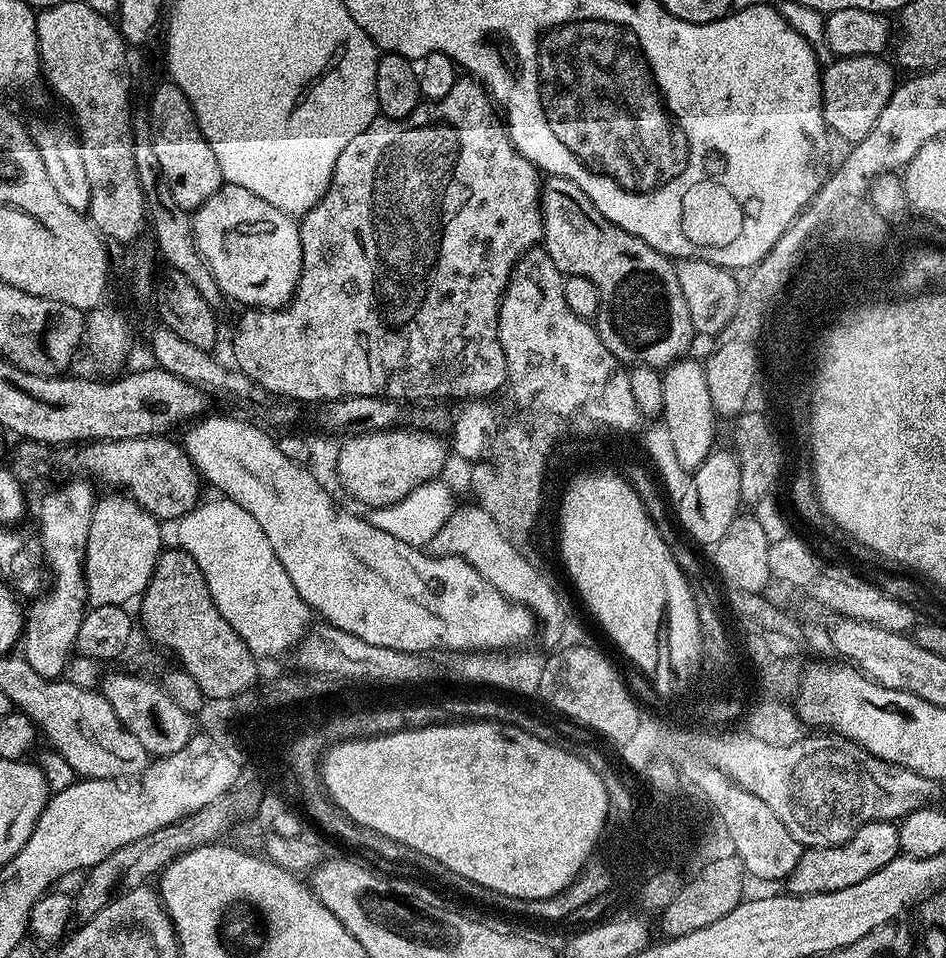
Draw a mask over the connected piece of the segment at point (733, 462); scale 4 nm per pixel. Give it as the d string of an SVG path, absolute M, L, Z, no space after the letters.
M715 449L707 456L702 466L696 468L689 477L689 486L686 493L677 501L679 525L690 534L691 541L696 540L700 544L715 546L726 534L727 527L739 515L740 500L740 470L735 453L729 449Z

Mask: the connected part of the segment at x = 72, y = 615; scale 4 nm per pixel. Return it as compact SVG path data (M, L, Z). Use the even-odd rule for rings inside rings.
M72 480L69 484L54 489L40 504L38 535L44 546L50 583L43 594L35 597L31 603L32 609L27 609L22 633L22 655L46 680L63 677L64 667L74 652L78 626L82 626L82 618L89 607L84 559L97 499L97 493L92 493L92 488L86 481Z

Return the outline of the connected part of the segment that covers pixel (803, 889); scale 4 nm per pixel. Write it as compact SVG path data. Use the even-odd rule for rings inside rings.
M875 820L864 824L854 834L852 840L833 848L805 847L798 858L794 870L786 879L786 888L793 896L813 896L834 890L846 890L846 886L854 886L854 882L862 882L862 878L870 878L886 862L901 855L898 827L895 823Z

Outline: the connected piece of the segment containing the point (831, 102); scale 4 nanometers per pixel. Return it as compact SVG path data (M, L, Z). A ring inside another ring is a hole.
M841 56L833 59L833 64L823 69L820 85L822 86L822 110L824 121L828 123L829 133L833 137L841 136L847 142L866 138L882 114L882 106L890 102L892 92L896 89L897 69L875 56ZM896 71L896 72L895 72Z

